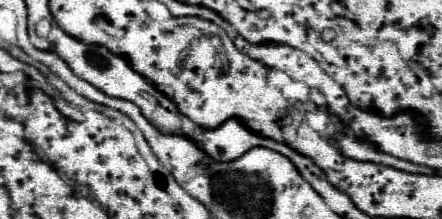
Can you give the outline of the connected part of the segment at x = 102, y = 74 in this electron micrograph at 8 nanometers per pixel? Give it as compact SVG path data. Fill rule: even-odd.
M52 25L52 31L50 31L50 35L48 35L46 39L42 39L42 37L36 35L36 37L30 39L30 41L32 41L32 45L34 45L36 49L56 51L56 53L68 63L68 67L76 73L76 77L92 83L94 87L98 87L98 89L104 91L106 95L110 95L110 97L120 97L120 99L126 99L126 101L132 101L134 105L138 105L140 111L142 111L142 115L144 115L146 119L150 119L152 111L156 109L156 103L158 103L160 107L166 107L168 111L178 111L176 105L174 105L166 95L162 95L162 93L160 93L152 83L148 83L142 75L138 75L136 71L132 71L132 67L130 67L122 57L110 53L110 51L108 51L106 47L102 47L102 45L92 45L92 43L86 43L86 45L84 45L80 39L70 37L70 35L68 35L66 31L62 31L58 25Z

